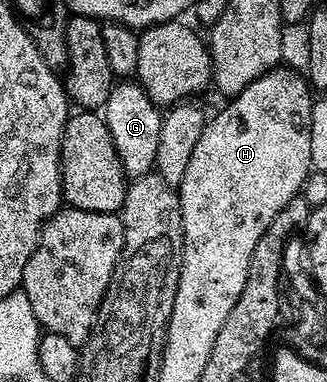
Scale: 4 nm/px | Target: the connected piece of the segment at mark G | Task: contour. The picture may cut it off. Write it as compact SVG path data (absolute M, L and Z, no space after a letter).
M121 81L113 86L103 108L103 118L111 133L111 141L119 155L121 167L130 180L148 175L154 170L159 149L159 129L162 112L147 97L140 82Z

